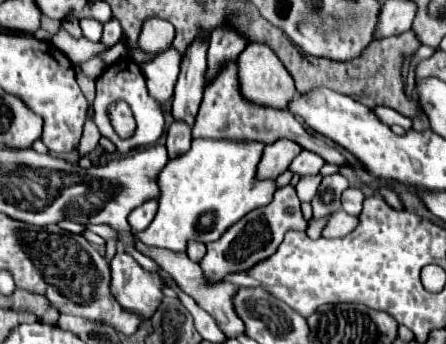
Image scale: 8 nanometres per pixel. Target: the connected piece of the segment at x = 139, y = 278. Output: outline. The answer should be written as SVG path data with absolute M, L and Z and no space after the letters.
M120 248L110 262L110 270L110 294L122 306L122 310L140 316L142 320L150 320L162 298L164 282L160 276L146 274L146 270L142 270L138 262L128 258L128 254L124 254Z

